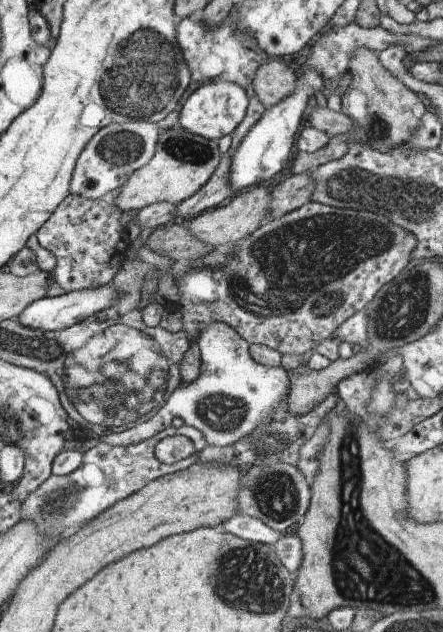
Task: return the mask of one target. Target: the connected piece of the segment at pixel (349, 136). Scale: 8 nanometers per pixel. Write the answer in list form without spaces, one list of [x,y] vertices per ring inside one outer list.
[[[357,47],[351,53],[349,65],[348,71],[353,71],[353,79],[347,91],[342,95],[342,111],[353,119],[353,129],[345,133],[343,137],[333,137],[325,147],[317,151],[307,153],[299,150],[293,161],[291,173],[311,173],[316,167],[321,167],[330,161],[339,161],[347,156],[346,151],[351,141],[365,143],[374,150],[389,152],[392,148],[407,143],[411,135],[417,131],[419,121],[426,112],[423,101],[391,71],[381,66],[377,52],[367,47]]]

